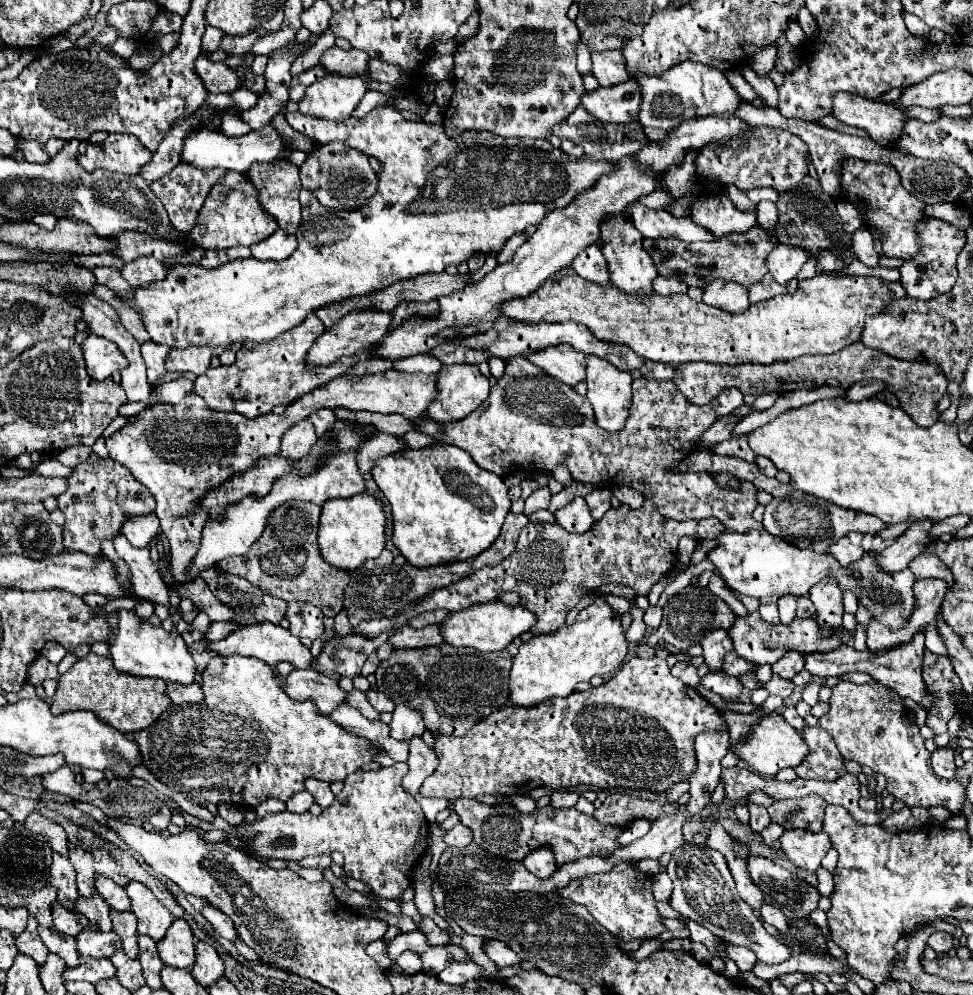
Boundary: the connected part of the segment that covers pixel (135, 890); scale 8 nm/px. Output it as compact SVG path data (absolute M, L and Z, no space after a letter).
M131 882L127 886L127 894L131 898L131 910L139 922L137 934L147 934L159 942L173 922L171 912L141 882Z

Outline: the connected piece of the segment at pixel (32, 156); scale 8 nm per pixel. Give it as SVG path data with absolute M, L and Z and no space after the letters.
M21 140L19 148L25 154L27 162L39 162L39 164L47 164L47 160L51 160L51 156L45 152L45 144L39 144L35 140Z

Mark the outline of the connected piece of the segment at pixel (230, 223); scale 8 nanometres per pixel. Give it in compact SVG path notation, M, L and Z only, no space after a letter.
M227 172L223 180L225 182L213 186L205 200L205 206L199 212L197 224L191 230L193 242L205 250L225 250L231 246L253 246L271 236L279 228L279 224L271 214L263 212L263 206L259 204L259 194L255 192L255 186L247 180L247 176L239 172Z

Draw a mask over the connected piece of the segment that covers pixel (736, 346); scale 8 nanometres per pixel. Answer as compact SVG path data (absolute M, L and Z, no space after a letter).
M563 268L563 272L555 272L555 276L529 298L505 302L501 312L515 320L573 320L585 324L599 340L625 344L643 358L671 366L685 362L771 364L805 354L841 352L847 344L861 338L867 316L883 312L883 306L903 296L903 284L887 282L877 276L835 278L817 274L809 280L801 280L795 294L751 304L743 314L729 314L695 302L689 296L631 296L619 292L619 288L611 284L599 286L583 280L573 268Z

